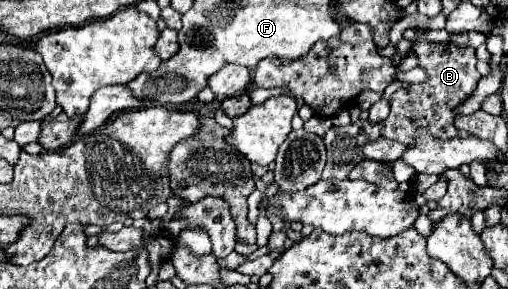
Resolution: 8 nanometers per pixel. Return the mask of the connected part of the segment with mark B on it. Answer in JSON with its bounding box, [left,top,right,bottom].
[382,41,480,145]

